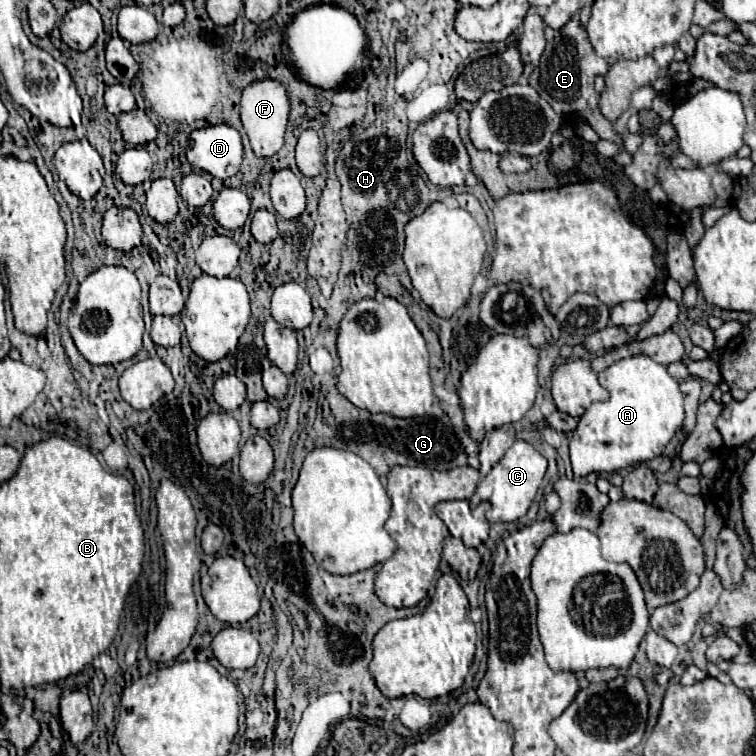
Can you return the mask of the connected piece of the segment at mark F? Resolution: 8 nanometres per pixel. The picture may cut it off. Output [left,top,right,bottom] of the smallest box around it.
[241,80,289,156]

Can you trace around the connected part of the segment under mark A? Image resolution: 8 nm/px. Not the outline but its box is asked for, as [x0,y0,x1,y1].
[570,356,685,478]

